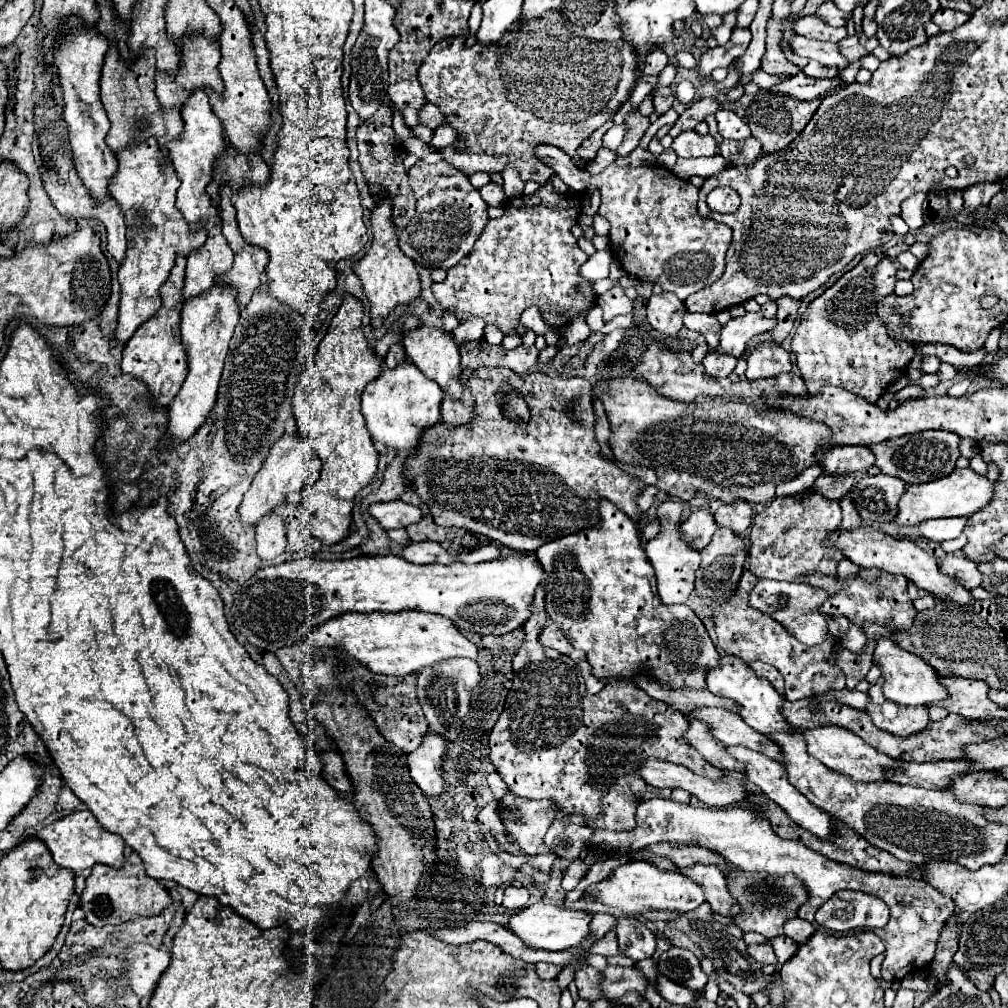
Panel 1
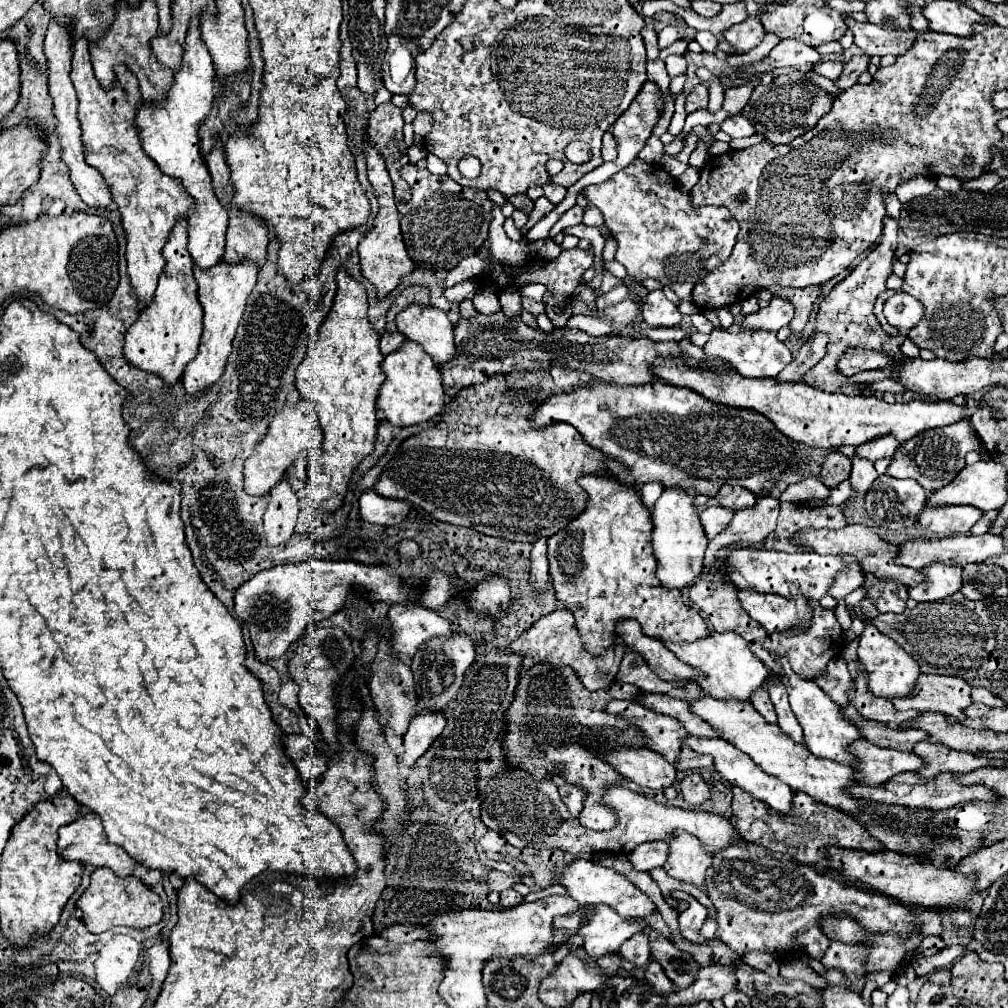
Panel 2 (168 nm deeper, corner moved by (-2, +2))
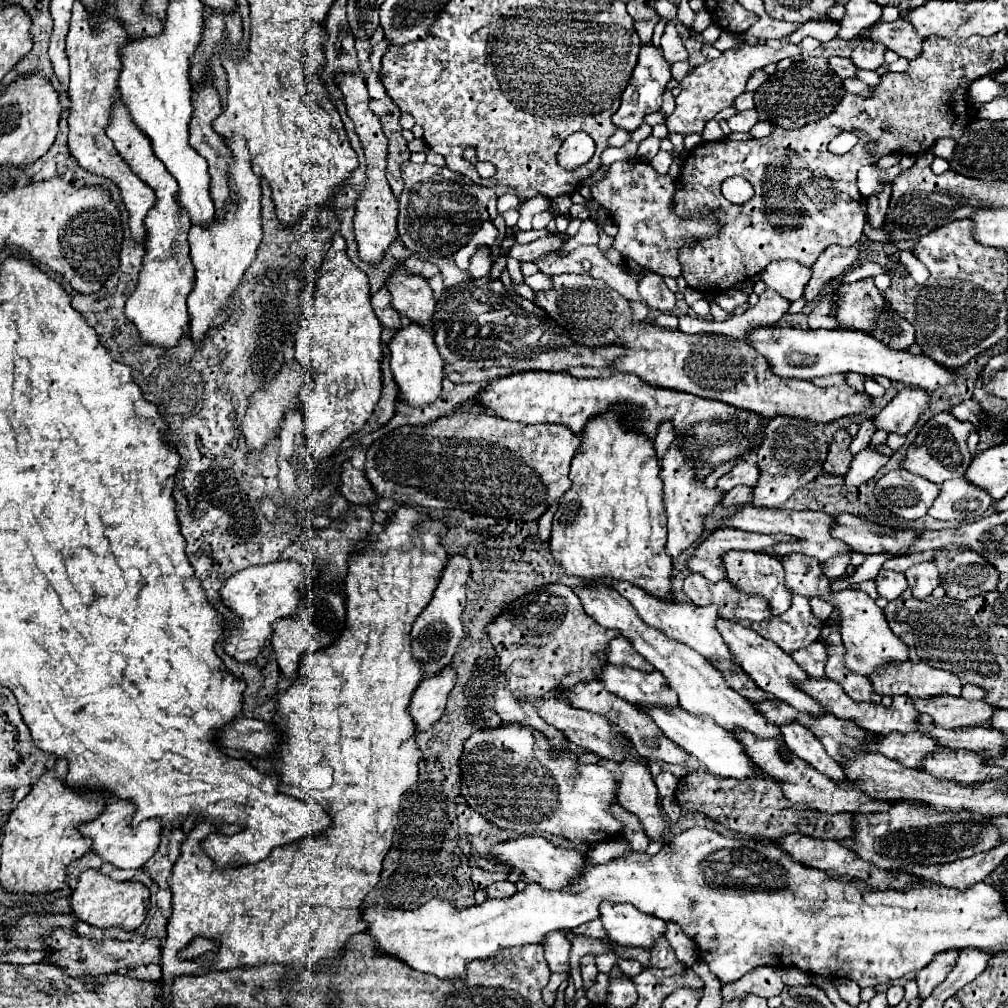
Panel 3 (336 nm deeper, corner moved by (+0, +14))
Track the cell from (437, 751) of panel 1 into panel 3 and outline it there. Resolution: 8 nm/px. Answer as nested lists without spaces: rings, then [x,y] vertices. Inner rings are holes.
[[[446,668],[438,676],[424,678],[418,684],[408,706],[408,712],[418,732],[430,730],[438,722],[438,718],[446,708],[446,698],[454,686],[454,680],[456,680],[456,674],[450,668]]]

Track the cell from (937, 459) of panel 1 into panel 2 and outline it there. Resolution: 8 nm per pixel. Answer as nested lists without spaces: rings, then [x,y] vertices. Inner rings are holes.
[[[960,420],[956,424],[942,428],[930,428],[902,444],[900,452],[896,452],[896,456],[888,466],[888,474],[894,478],[912,478],[928,492],[936,492],[958,476],[958,472],[966,466],[964,458],[970,450],[982,450],[982,448],[984,448],[982,440],[978,438],[976,430],[970,426],[968,420]]]

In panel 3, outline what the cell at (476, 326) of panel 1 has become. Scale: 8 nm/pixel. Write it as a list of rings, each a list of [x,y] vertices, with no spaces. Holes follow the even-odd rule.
[[[480,248],[478,256],[474,256],[474,260],[470,262],[470,276],[472,278],[482,278],[484,274],[490,272],[492,266],[492,258],[490,258],[490,248]]]

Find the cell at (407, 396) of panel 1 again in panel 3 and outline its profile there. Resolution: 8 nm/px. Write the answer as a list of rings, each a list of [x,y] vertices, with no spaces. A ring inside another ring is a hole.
[[[408,324],[406,328],[400,328],[396,332],[388,348],[390,348],[390,370],[394,376],[394,382],[398,384],[402,402],[406,402],[408,406],[418,406],[418,408],[434,404],[440,396],[442,378],[444,378],[442,358],[434,344],[434,332],[418,324]]]

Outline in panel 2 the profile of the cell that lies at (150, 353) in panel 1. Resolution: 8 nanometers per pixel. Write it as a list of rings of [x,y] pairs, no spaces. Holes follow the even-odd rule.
[[[180,218],[162,248],[166,266],[160,274],[156,294],[152,302],[140,310],[138,320],[126,330],[124,338],[124,356],[128,362],[136,364],[140,370],[162,376],[168,384],[174,384],[182,378],[186,364],[192,360],[192,356],[196,356],[202,334],[202,306],[198,302],[198,284],[192,274],[194,262],[186,250],[186,242],[186,220]]]

